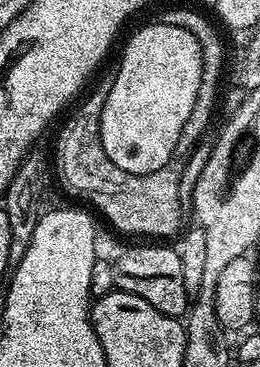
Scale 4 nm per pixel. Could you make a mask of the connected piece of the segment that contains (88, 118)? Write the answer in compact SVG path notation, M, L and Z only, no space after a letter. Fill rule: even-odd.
M101 86L86 96L79 101L80 109L61 126L56 136L56 168L60 171L61 186L70 195L93 204L120 232L144 236L140 238L160 238L156 236L179 233L184 208L186 212L185 201L184 204L180 201L180 183L184 180L189 153L177 151L167 166L150 174L130 174L114 166L102 146L100 133L102 106L108 97L108 89Z

